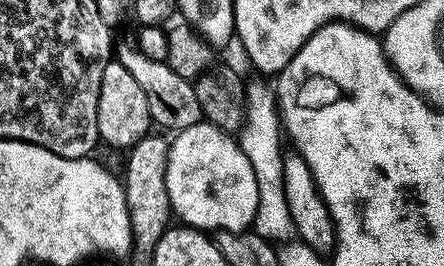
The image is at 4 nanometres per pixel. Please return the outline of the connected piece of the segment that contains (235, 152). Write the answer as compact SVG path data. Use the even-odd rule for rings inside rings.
M199 122L188 126L170 140L168 170L166 171L168 198L173 215L183 225L199 230L218 232L245 232L253 225L258 206L256 174L252 174L252 162L242 152L242 145L229 132L223 132L215 124Z

